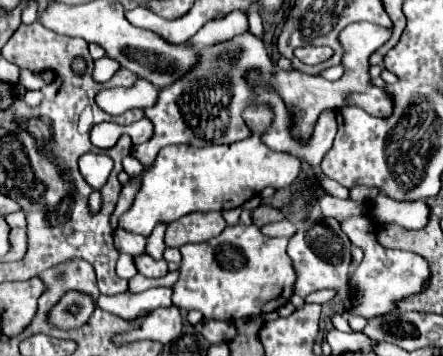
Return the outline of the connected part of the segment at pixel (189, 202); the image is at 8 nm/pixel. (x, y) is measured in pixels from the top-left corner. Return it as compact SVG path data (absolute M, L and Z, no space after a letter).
M258 134L234 144L196 148L190 144L166 146L158 152L154 166L144 174L134 206L122 214L118 226L148 238L158 222L172 222L190 212L212 212L238 208L258 196L266 186L286 188L300 174L300 160L286 152L274 152L260 142Z

